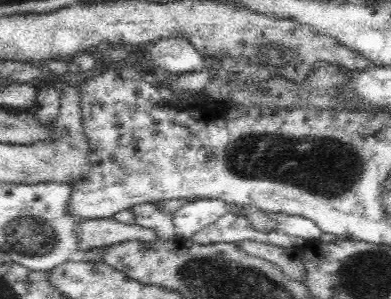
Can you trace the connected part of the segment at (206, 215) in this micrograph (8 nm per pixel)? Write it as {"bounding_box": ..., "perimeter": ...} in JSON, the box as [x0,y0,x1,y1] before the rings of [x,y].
{"bounding_box":[173,199,228,238],"perimeter":[[[190,199],[173,212],[176,236],[191,238],[201,228],[228,213],[228,204],[218,199]]]}

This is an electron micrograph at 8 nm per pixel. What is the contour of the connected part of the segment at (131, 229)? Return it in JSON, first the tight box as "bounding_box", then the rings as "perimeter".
{"bounding_box":[78,217,157,250],"perimeter":[[[114,217],[88,219],[81,221],[78,226],[78,250],[110,247],[113,244],[138,239],[150,242],[157,238],[155,234],[152,229],[144,228],[137,223],[125,224]]]}

